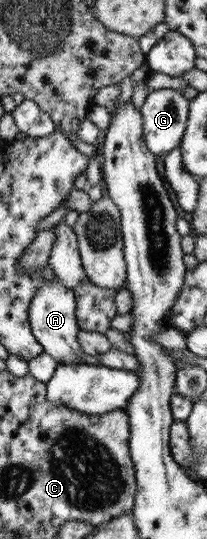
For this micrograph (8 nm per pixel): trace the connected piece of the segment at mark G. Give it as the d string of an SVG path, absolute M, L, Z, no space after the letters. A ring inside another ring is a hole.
M162 88L148 93L140 110L143 137L154 154L166 154L182 142L189 104L180 89Z

